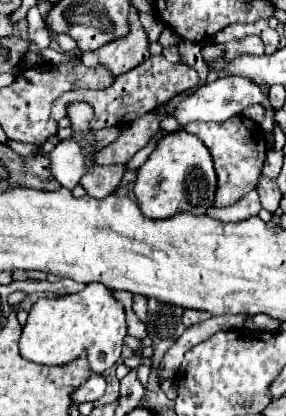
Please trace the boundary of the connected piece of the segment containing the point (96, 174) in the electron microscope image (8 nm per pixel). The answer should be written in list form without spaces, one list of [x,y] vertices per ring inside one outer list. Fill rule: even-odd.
[[[94,165],[82,179],[80,185],[86,189],[86,193],[94,199],[104,199],[108,197],[116,185],[120,183],[122,175],[124,175],[126,167],[124,165],[108,165],[108,167],[100,167]]]

